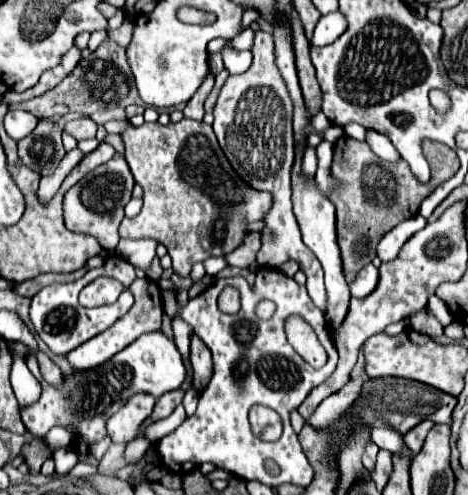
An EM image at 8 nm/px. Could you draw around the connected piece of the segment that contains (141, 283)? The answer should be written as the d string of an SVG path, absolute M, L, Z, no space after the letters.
M136 278L132 282L132 294L136 298L134 306L116 322L112 324L112 328L108 332L102 332L100 336L94 336L92 340L80 344L80 348L72 350L68 354L68 362L72 366L74 372L84 372L86 368L98 368L100 364L108 362L114 354L118 354L120 350L124 350L128 344L132 344L138 336L142 336L144 332L152 332L152 330L160 330L160 324L162 324L162 290L156 282L148 280L148 278Z

